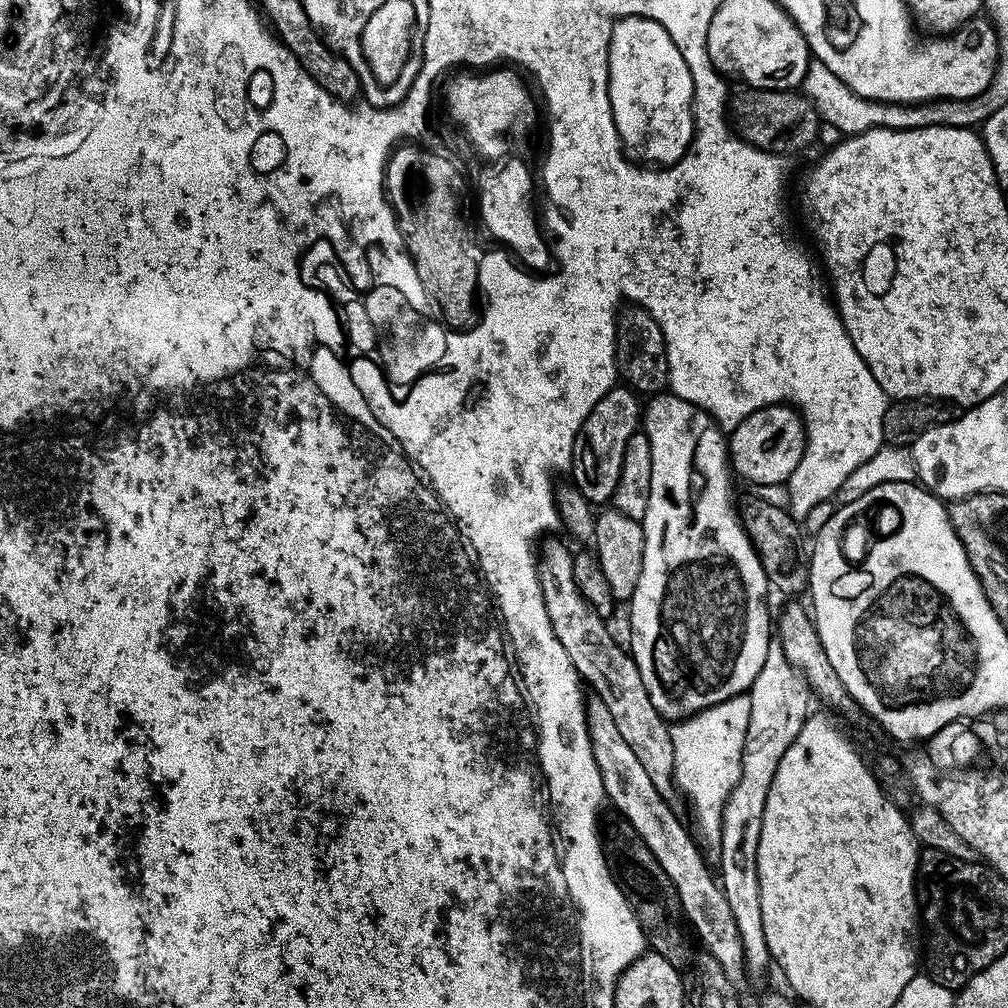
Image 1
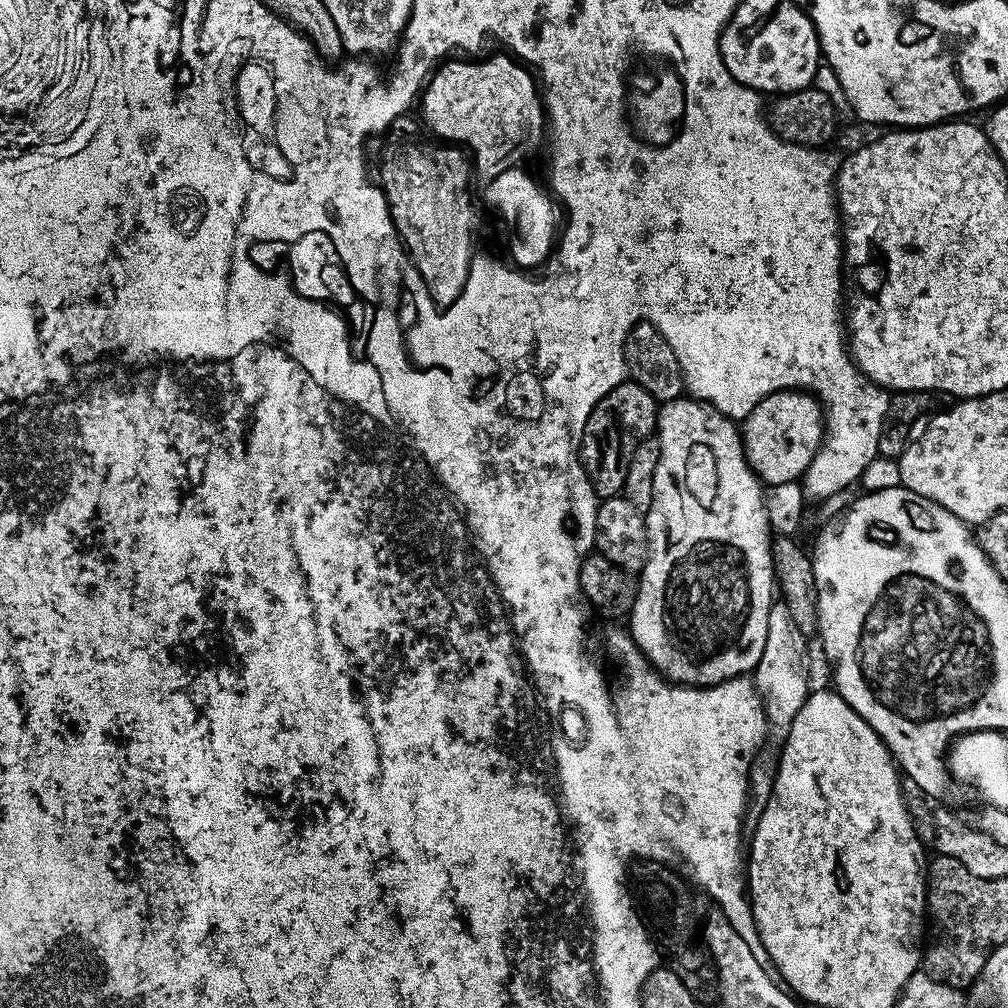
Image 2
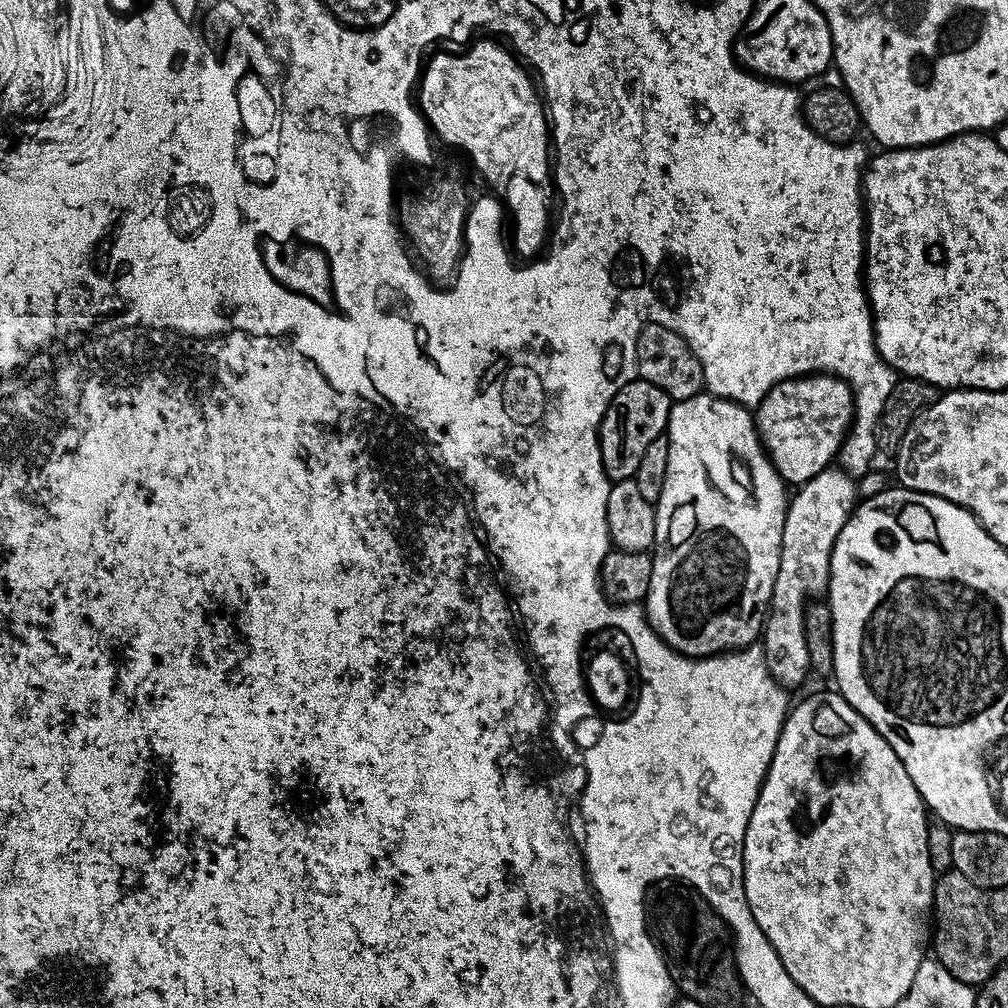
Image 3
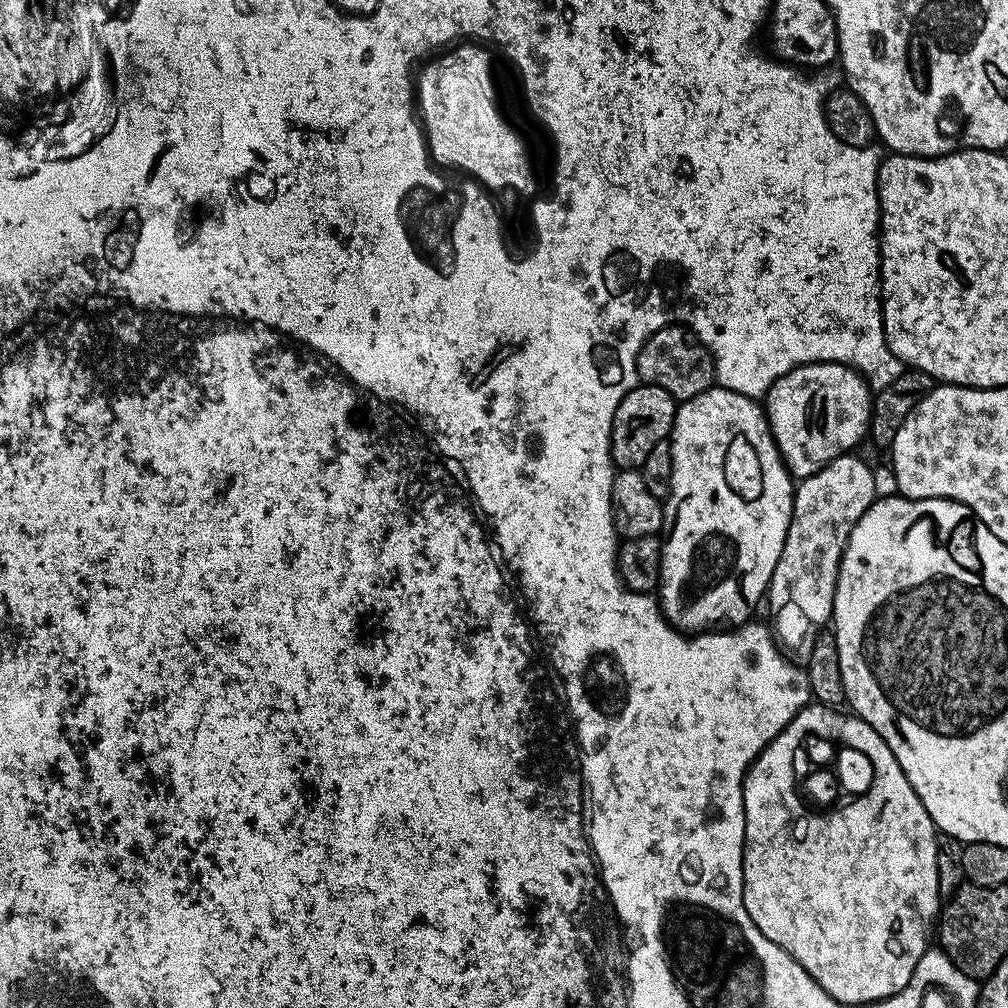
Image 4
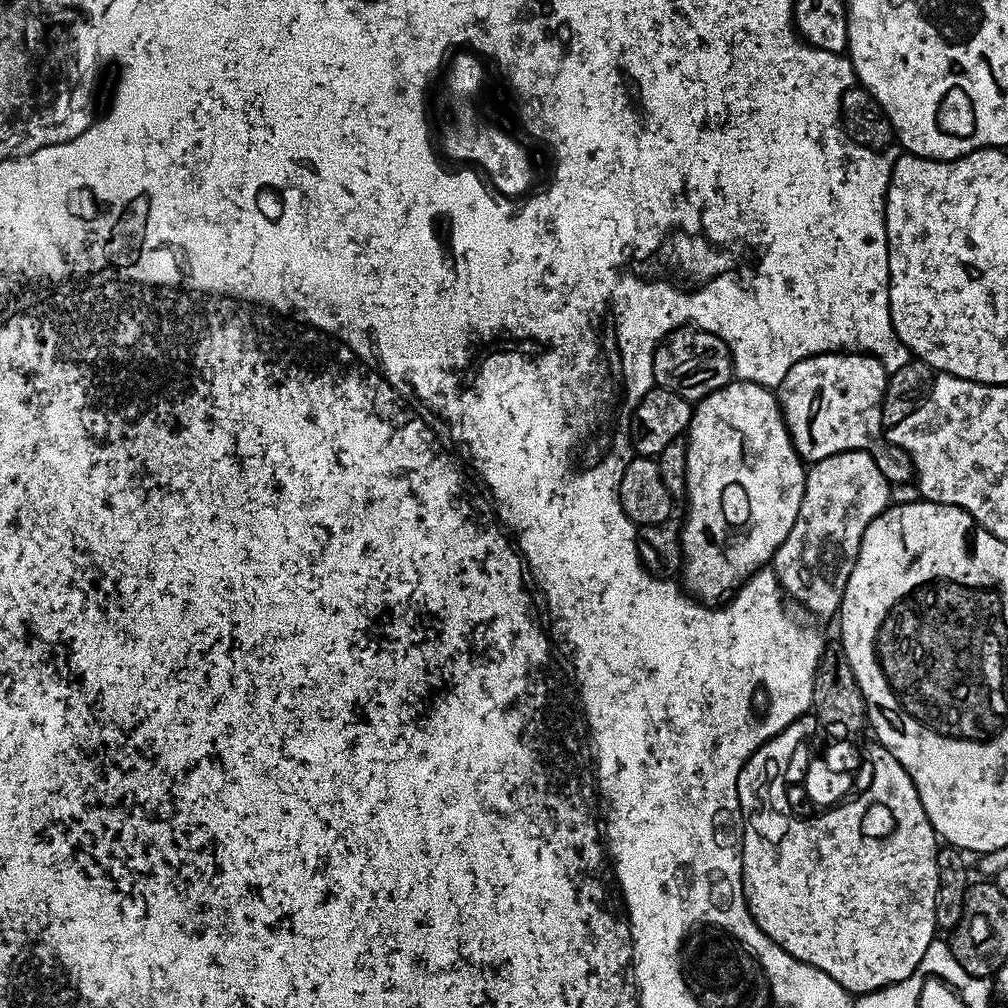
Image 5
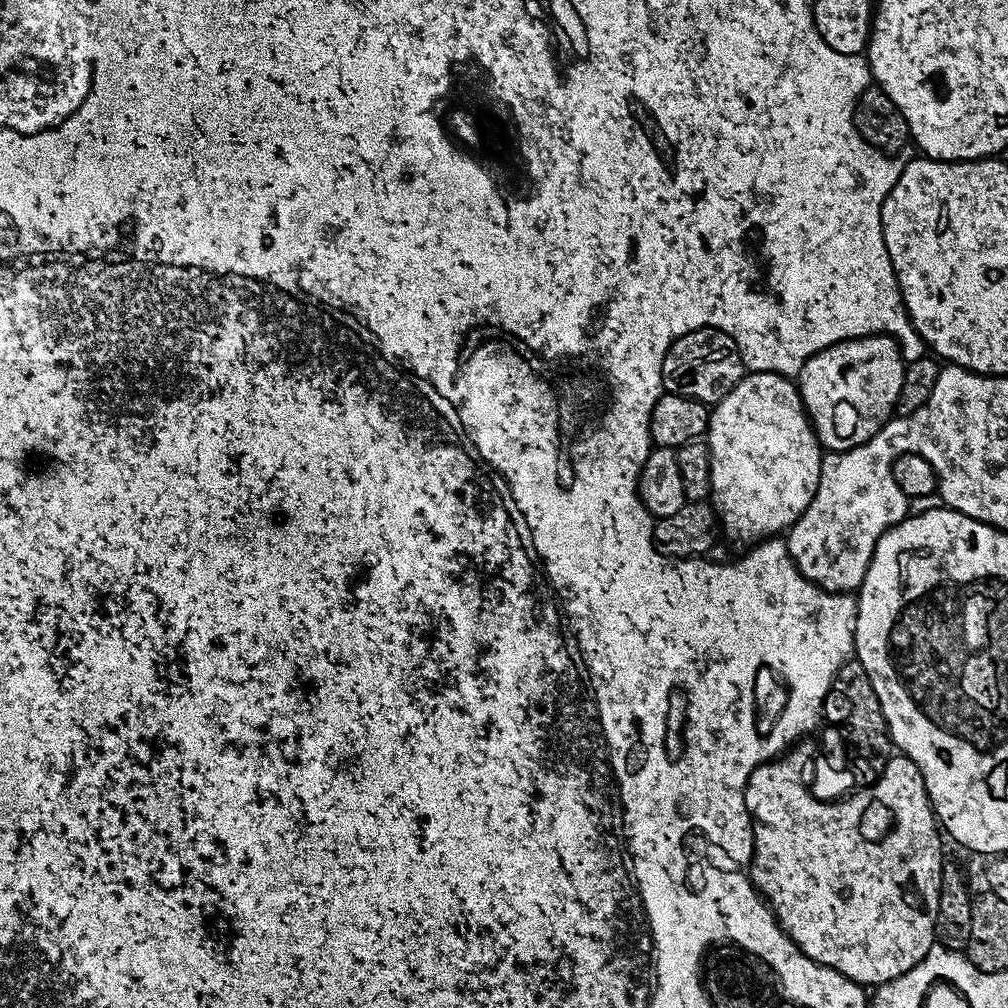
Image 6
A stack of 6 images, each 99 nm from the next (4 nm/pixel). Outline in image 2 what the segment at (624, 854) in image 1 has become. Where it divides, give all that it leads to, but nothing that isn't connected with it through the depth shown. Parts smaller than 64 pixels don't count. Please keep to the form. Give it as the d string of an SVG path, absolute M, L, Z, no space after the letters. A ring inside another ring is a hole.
M651 858L637 859L626 873L626 883L640 921L648 929L663 963L671 972L678 974L678 978L682 978L686 990L690 990L692 996L703 998L711 988L717 987L716 967L712 965L712 955L704 944L692 896L683 878L671 872L666 865Z

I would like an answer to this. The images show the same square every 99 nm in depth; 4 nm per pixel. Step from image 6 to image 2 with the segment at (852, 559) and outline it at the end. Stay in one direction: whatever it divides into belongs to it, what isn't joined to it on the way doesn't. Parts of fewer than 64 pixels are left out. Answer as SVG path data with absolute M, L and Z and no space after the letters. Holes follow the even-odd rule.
M783 602L773 603L770 618L766 626L766 647L754 673L756 689L764 703L764 716L773 729L780 734L787 733L788 728L798 718L798 710L806 702L810 685L808 685L808 644L809 641L794 626L790 610Z

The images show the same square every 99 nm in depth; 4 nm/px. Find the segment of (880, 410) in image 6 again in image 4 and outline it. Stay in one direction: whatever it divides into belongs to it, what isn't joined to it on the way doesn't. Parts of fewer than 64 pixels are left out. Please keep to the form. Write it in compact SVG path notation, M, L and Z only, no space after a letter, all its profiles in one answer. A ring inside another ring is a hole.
M803 364L801 368L790 370L766 394L766 415L768 429L780 452L784 467L793 477L812 476L822 470L830 461L851 453L860 439L868 436L868 423L872 420L873 389L855 368L845 364Z

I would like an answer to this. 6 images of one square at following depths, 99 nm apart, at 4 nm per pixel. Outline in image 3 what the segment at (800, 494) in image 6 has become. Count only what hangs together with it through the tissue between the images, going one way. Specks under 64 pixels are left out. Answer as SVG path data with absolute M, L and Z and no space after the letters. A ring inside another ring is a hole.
M705 390L699 392L694 398L689 400L678 400L673 403L670 414L668 415L668 426L666 429L668 437L668 461L666 462L666 482L662 482L662 494L657 498L654 505L656 510L656 543L654 545L654 555L652 556L652 573L650 574L650 590L646 601L646 615L648 625L664 639L674 651L680 652L683 656L715 656L726 652L738 652L741 648L749 648L761 639L764 621L768 610L768 604L772 600L772 591L774 590L774 578L778 574L778 566L780 565L780 551L782 550L782 530L784 529L784 515L788 513L789 497L784 496L785 481L781 480L780 475L776 473L776 468L768 459L768 453L765 452L763 444L760 442L760 433L756 430L756 421L753 413L749 411L743 404L736 404L733 400L722 400L718 396L712 395L711 392Z

